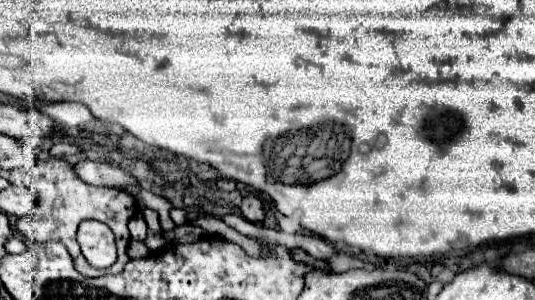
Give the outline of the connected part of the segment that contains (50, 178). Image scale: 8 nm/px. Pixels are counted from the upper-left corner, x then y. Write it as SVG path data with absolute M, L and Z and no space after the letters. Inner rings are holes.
M48 159L48 161L36 161L36 165L26 171L24 175L26 187L34 193L36 201L34 201L34 209L18 219L16 227L18 231L24 235L26 241L36 241L36 243L46 243L46 241L60 241L66 245L68 253L72 255L74 267L78 269L78 273L82 273L84 277L102 277L108 273L120 273L124 269L124 265L130 261L130 257L126 255L126 247L130 241L128 235L128 227L126 223L130 221L132 215L136 215L136 201L130 193L122 191L122 189L112 189L112 187L92 187L86 185L84 181L78 179L78 175L74 173L72 165L68 165L64 159ZM86 219L96 219L106 223L114 237L116 237L116 245L118 245L118 261L108 267L108 269L94 269L88 265L88 261L84 259L78 241L76 241L76 229L80 225L80 221Z

